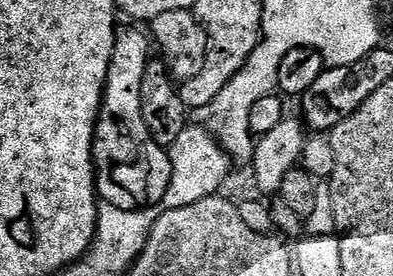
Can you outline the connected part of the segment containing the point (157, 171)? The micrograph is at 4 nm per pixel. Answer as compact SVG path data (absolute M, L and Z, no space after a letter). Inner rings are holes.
M126 28L123 32L122 29L115 31L114 53L110 59L106 91L102 93L102 107L96 125L96 132L100 137L96 144L97 155L105 158L107 162L116 162L116 168L120 170L120 180L116 184L96 180L96 192L105 203L120 210L161 205L170 181L169 151L150 137L150 131L142 117L140 86L144 82L144 74L148 67L146 51L152 48L147 33L142 32L137 32L134 28ZM122 127L126 127L126 137L123 140L114 136Z

